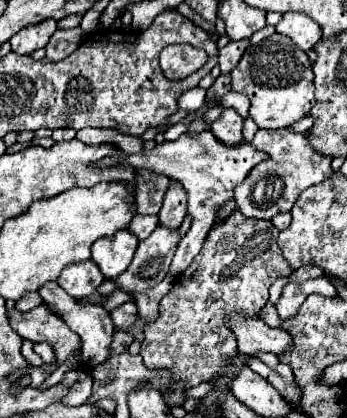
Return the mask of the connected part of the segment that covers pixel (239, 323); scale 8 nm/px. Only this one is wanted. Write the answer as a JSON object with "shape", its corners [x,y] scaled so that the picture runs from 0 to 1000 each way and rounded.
{"shape":[[[669,754],[669,787],[686,811],[686,840],[697,849],[790,844],[807,849],[841,825],[841,801],[818,787],[772,782],[749,758],[703,763],[697,754]]]}

